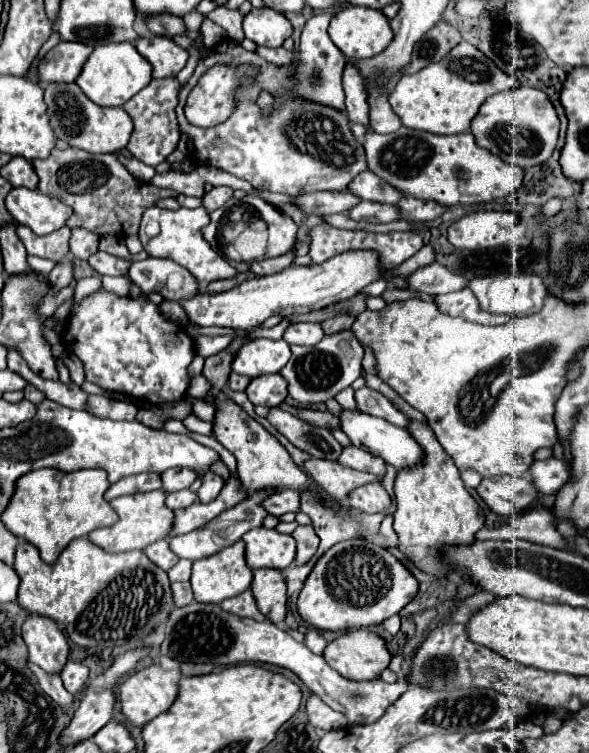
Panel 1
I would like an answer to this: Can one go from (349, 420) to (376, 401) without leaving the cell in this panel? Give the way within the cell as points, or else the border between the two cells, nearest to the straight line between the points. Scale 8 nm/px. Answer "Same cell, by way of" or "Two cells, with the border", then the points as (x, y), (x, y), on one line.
Two cells, with the border (359, 411), (377, 416), (378, 418), (383, 418), (384, 420), (387, 420), (388, 422), (395, 424), (396, 426), (406, 429)

